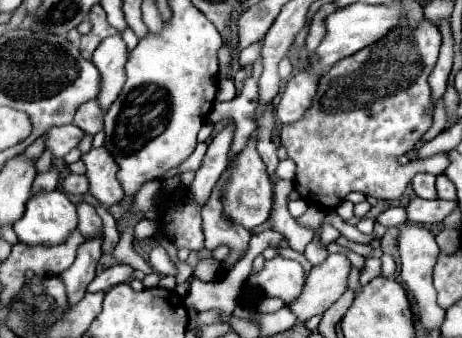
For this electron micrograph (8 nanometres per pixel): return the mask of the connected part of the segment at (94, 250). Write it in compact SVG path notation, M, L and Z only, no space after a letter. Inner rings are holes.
M102 234L86 238L78 246L74 264L60 276L66 286L70 304L76 304L86 294L86 286L96 276L96 266L98 266L100 256L102 256Z

